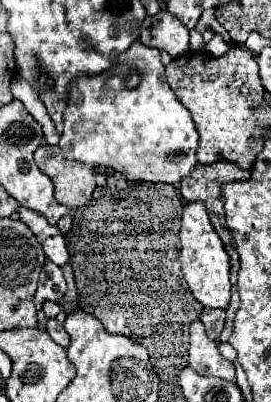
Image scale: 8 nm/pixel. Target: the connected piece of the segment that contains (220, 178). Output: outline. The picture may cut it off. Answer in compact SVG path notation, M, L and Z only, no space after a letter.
M220 160L220 162L216 162L216 164L208 164L208 166L202 166L202 164L198 164L188 176L184 176L184 180L180 180L180 194L182 194L182 198L184 200L188 200L188 202L194 202L194 200L200 200L200 202L204 202L206 204L206 208L208 208L208 214L210 214L210 222L212 222L212 226L214 226L214 230L216 230L216 234L220 236L220 240L224 242L224 248L226 248L226 252L228 252L228 256L230 256L230 280L232 280L232 300L230 300L230 304L228 304L228 308L226 308L226 324L224 324L224 330L222 330L222 334L220 334L220 342L228 342L228 338L230 338L230 332L232 332L232 322L234 322L234 314L236 314L236 310L238 310L238 290L236 290L236 274L238 274L238 252L236 252L236 248L232 246L234 244L234 240L232 240L232 234L230 234L230 230L228 230L228 226L226 226L226 220L224 220L224 200L222 200L222 186L224 184L228 184L228 182L234 181L246 181L250 180L250 172L248 170L240 170L236 164L230 164L230 162L226 162L226 160Z

